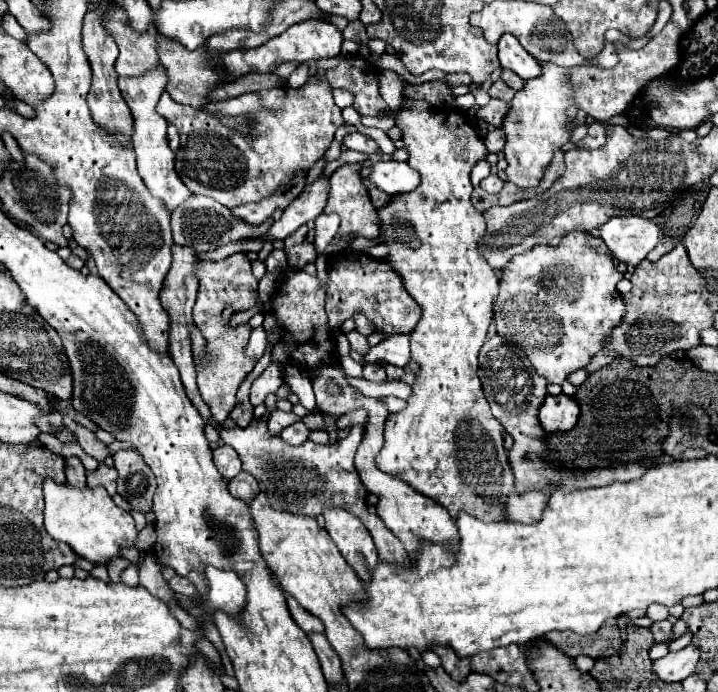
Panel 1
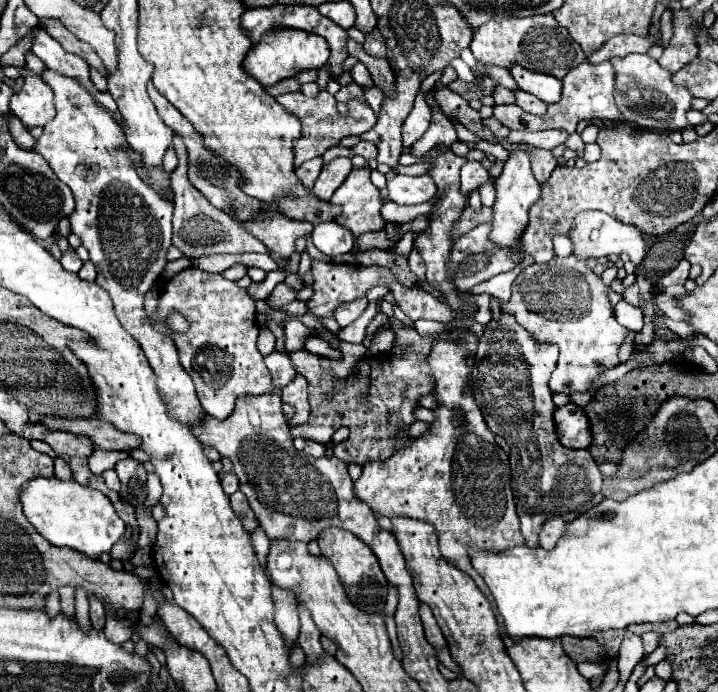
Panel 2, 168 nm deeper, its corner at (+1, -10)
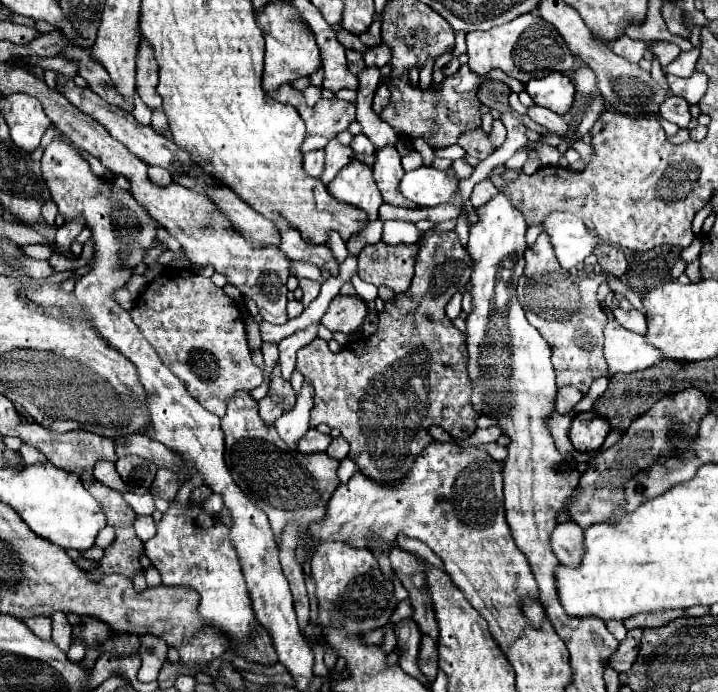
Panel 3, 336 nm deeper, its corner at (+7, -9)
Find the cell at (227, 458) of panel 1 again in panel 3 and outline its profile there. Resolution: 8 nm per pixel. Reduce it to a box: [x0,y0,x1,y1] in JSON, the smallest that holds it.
[205,495,223,519]

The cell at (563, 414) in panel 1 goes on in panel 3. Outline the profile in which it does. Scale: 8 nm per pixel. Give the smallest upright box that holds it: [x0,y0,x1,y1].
[569,411,611,451]

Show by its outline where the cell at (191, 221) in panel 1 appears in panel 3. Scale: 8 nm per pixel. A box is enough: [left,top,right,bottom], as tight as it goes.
[151,111,171,137]

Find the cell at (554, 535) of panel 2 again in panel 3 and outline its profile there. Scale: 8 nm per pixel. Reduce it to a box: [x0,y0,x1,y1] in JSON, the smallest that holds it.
[551,521,583,565]

